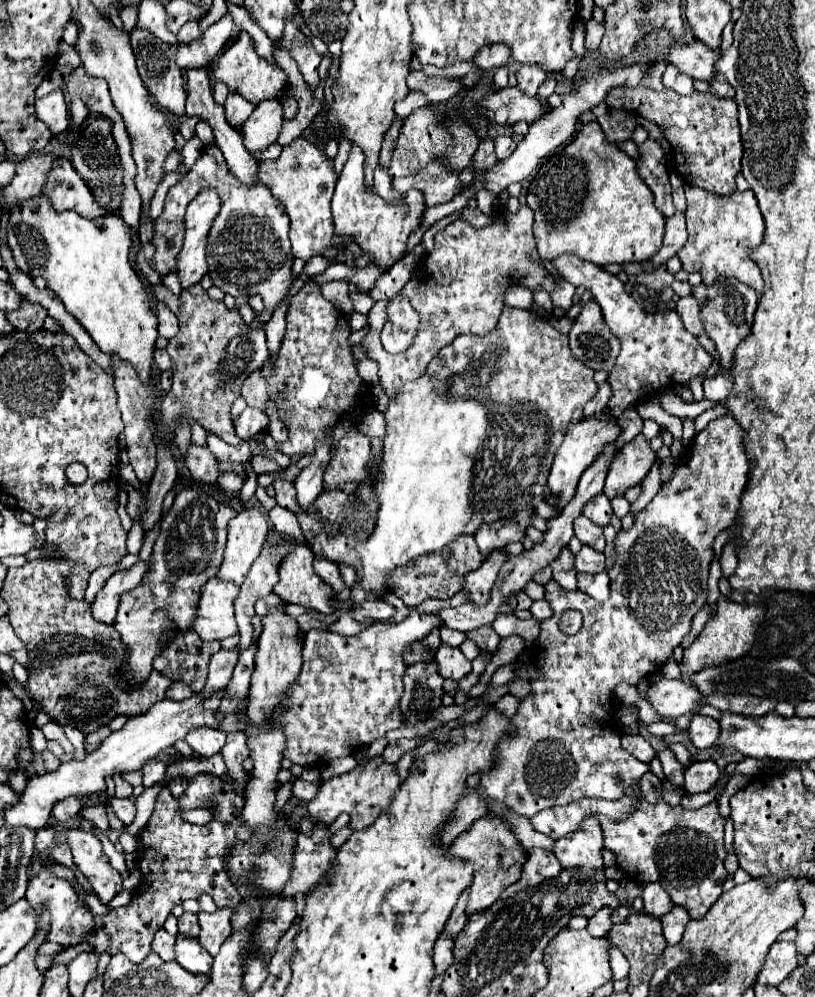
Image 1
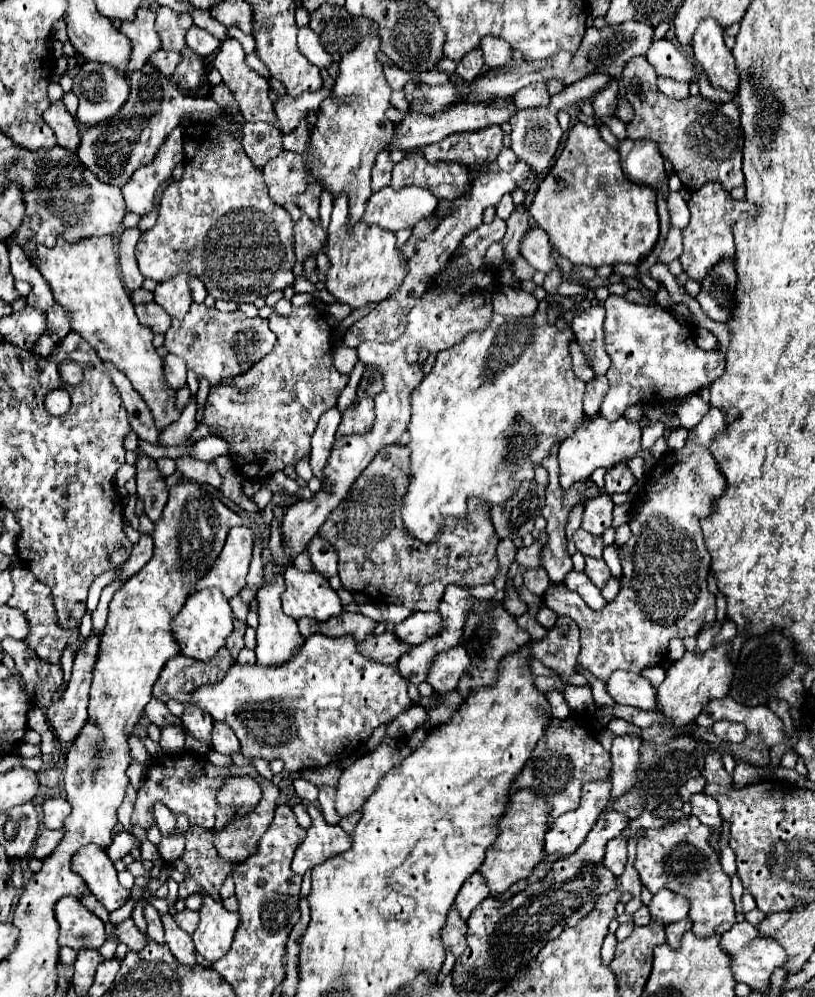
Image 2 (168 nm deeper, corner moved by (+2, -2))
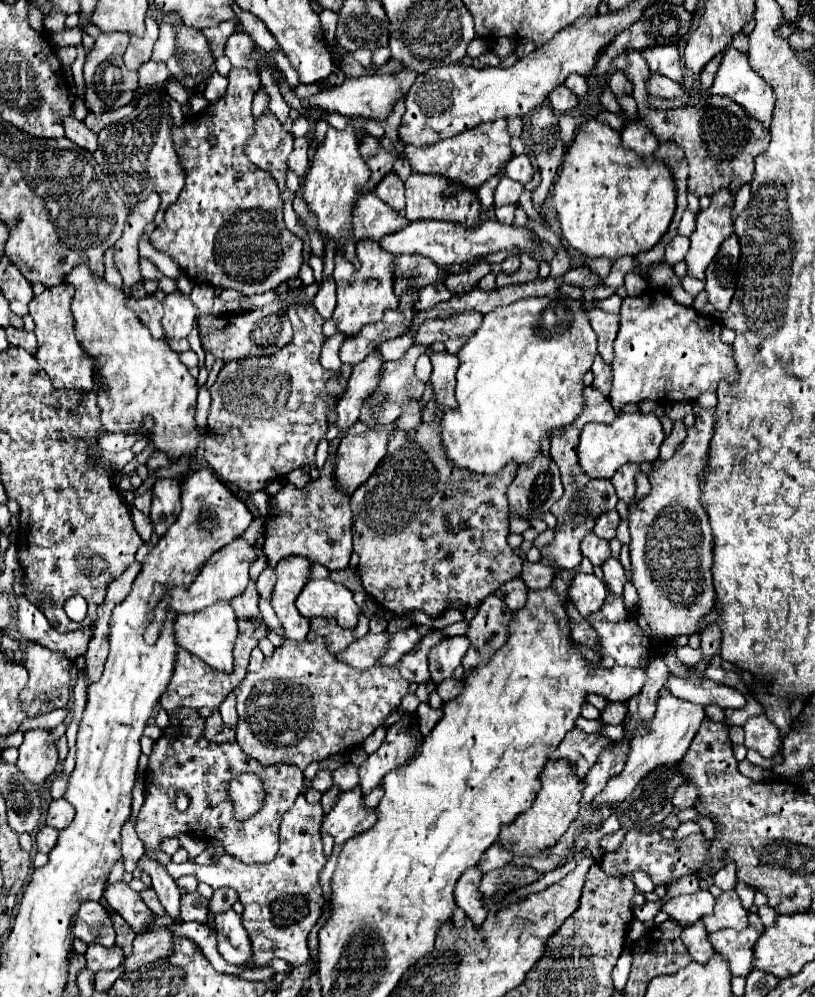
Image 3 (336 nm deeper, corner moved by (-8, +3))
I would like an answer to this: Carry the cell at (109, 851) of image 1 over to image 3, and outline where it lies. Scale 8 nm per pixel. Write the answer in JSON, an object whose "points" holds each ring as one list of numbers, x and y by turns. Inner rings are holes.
{"points":[[299,794,295,804,283,814,281,830,279,830,279,852,273,862,269,864,245,864,229,854,225,854,219,864,209,864,209,866,199,866,195,862,183,862,183,864,167,864,167,874,171,874,175,880,193,874,199,882,209,884,211,888,221,888,221,886,231,886,237,890,241,904,245,906,243,910,243,926,249,932,251,940,251,964,257,968,267,966,273,958,281,958,289,962,293,968,305,964,309,960,309,950,307,950,307,934,315,926,315,922,321,918,321,908,323,908,323,896,319,888,319,872,325,866,325,856,323,856,323,846,321,846,321,818,323,810,321,804,307,804,305,796]]}

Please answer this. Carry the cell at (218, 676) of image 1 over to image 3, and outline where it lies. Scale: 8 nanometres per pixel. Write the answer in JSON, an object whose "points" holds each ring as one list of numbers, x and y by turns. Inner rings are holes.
{"points":[[249,582,247,592,243,592,241,596,235,596,231,600,231,606,233,606,233,610,237,612,239,618,243,618,243,620,253,620,255,618,257,620,257,618,261,618,259,608,257,608,257,600,259,600,257,586,255,586,255,582]]}

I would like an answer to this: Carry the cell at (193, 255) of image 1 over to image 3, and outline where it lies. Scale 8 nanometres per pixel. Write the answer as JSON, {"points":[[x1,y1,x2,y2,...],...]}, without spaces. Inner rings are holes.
{"points":[[173,290,171,294,165,296,163,308,165,308,165,316,163,316,165,338,189,336,189,332,193,328,195,314,197,314,197,308,191,302,191,298,181,294,179,290]]}

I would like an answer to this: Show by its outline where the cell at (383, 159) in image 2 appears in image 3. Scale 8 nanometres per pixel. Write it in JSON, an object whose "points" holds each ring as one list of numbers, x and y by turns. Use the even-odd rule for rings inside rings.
{"points":[[391,172,389,176,385,176,373,190,383,202,387,202,391,208,395,210,403,210,405,208,405,186,403,180]]}

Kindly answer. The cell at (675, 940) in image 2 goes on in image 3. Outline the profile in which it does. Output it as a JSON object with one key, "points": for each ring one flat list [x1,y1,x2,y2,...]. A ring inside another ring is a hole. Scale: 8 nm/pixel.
{"points":[[695,922,691,926,685,926,683,928,683,934,681,934,681,940,685,944,685,948,689,950,691,958,699,964,705,964,709,960,709,956,713,954,713,948,711,948,711,942,707,938,707,930,703,928,703,922]]}

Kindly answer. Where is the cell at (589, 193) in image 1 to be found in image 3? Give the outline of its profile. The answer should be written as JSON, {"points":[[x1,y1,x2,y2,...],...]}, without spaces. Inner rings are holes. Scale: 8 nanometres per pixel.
{"points":[[589,118,575,134,575,140,565,152,561,174,555,182,551,204,561,222,563,238,571,248,587,258,607,256,617,260,621,256,637,256,651,250,667,232,675,212,675,184,669,166,655,156,639,158,635,152,621,146,621,134,609,124]]}

